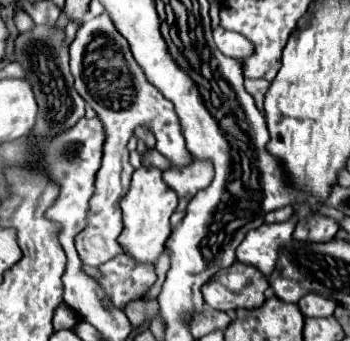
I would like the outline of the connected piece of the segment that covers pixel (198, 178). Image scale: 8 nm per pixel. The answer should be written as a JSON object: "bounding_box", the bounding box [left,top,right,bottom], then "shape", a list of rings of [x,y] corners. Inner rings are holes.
{"bounding_box":[163,160,213,226],"shape":[[[193,160],[183,168],[169,168],[163,172],[165,182],[177,192],[179,206],[171,216],[171,226],[181,224],[189,200],[201,190],[207,188],[209,180],[213,180],[213,164],[209,160]]]}

